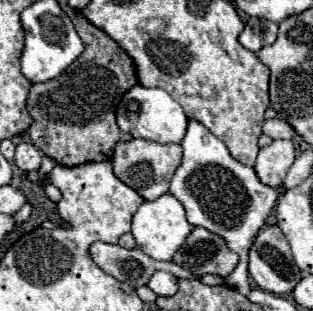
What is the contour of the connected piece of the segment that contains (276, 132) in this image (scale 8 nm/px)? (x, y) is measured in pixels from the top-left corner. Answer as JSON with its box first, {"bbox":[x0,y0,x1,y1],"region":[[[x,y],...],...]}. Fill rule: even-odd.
{"bbox":[262,118,294,138],"region":[[[274,118],[274,120],[266,120],[264,126],[262,126],[262,132],[270,138],[292,138],[294,136],[294,128],[280,120],[280,118]]]}

